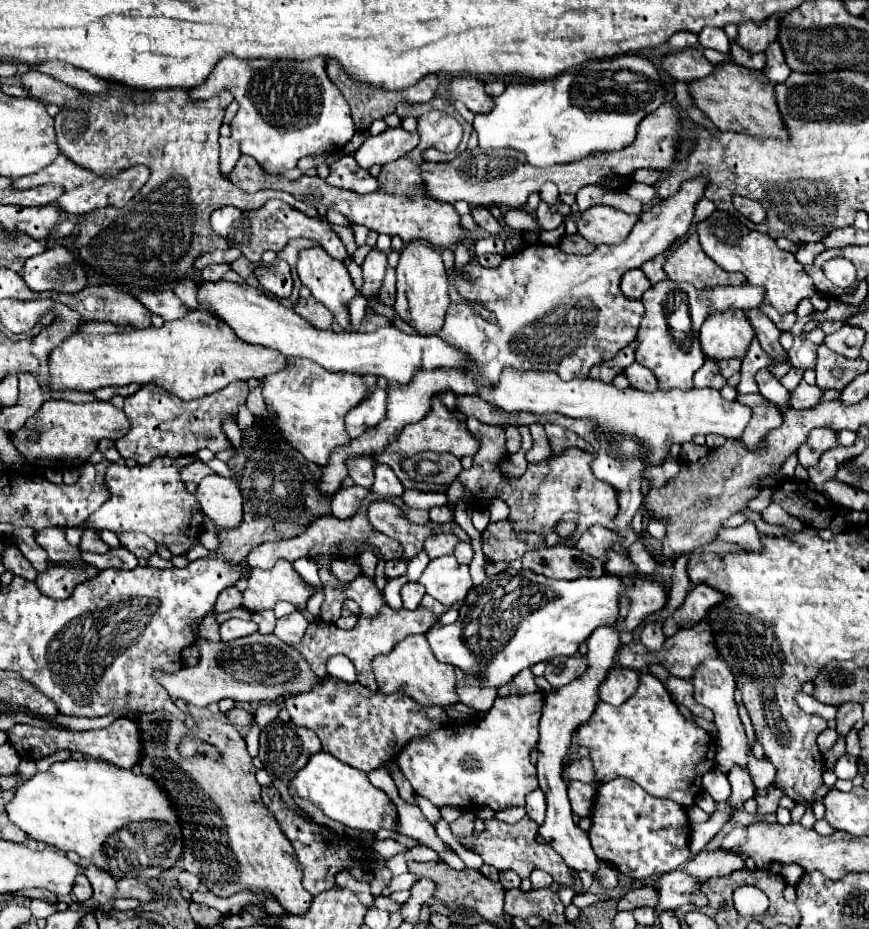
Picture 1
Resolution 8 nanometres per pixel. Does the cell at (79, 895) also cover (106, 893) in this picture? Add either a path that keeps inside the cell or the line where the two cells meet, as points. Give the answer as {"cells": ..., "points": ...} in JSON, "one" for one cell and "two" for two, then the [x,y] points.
{"cells":"two","points":[[85,874],[85,876],[88,878],[88,881],[90,881],[93,889],[90,901]]}

